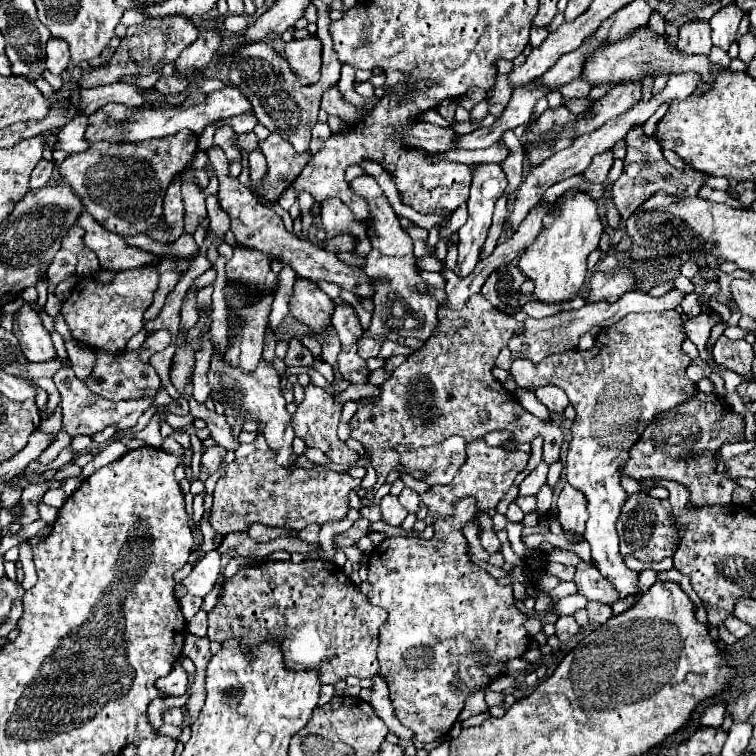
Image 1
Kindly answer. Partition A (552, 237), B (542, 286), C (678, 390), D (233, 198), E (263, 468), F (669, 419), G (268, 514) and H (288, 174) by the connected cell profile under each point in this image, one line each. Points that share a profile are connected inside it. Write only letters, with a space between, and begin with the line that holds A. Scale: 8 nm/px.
A B
C
D
E G
F
H

